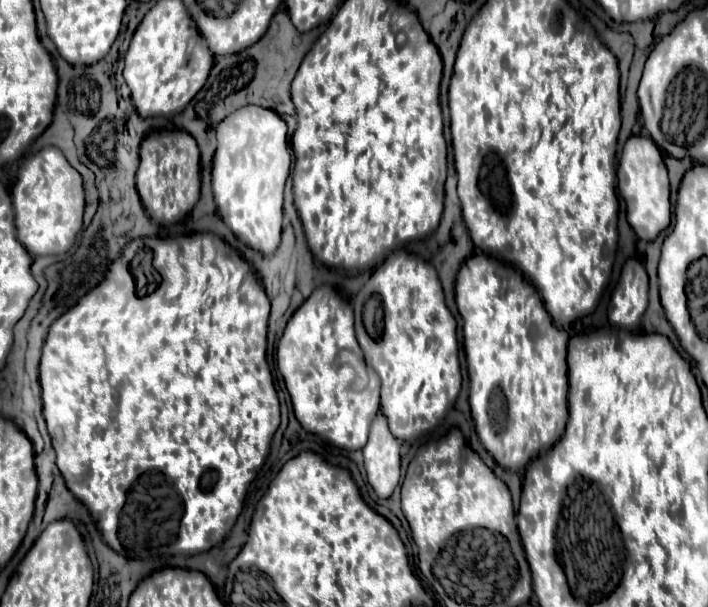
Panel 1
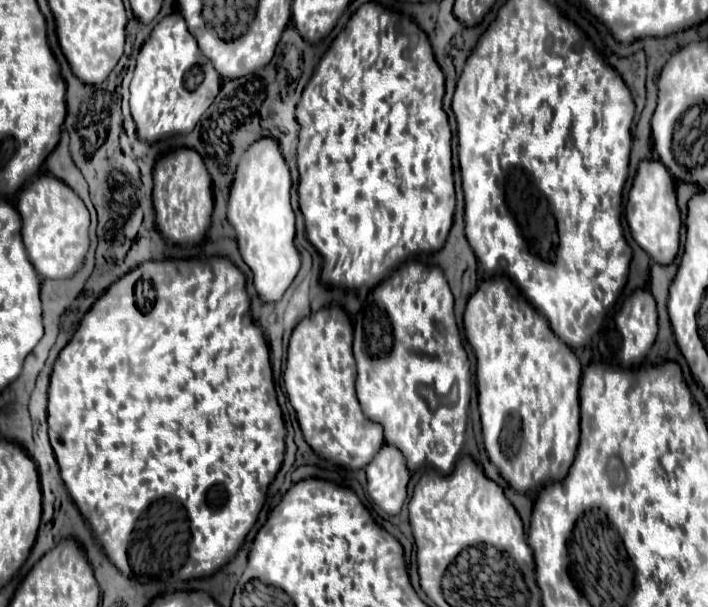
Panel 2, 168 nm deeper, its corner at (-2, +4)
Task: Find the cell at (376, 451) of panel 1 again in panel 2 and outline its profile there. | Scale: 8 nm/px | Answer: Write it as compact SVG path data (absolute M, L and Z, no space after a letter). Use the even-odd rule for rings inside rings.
M387 443L379 449L379 455L365 467L367 471L367 493L371 499L389 515L397 515L401 511L401 505L407 499L407 483L411 473L407 471L407 465L403 463L403 455L399 455L397 447L387 447Z

